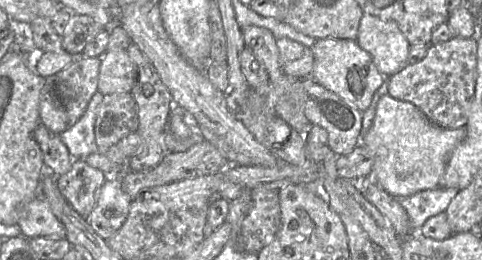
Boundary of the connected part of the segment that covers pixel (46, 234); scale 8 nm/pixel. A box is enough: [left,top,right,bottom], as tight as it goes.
[17,197,66,239]

